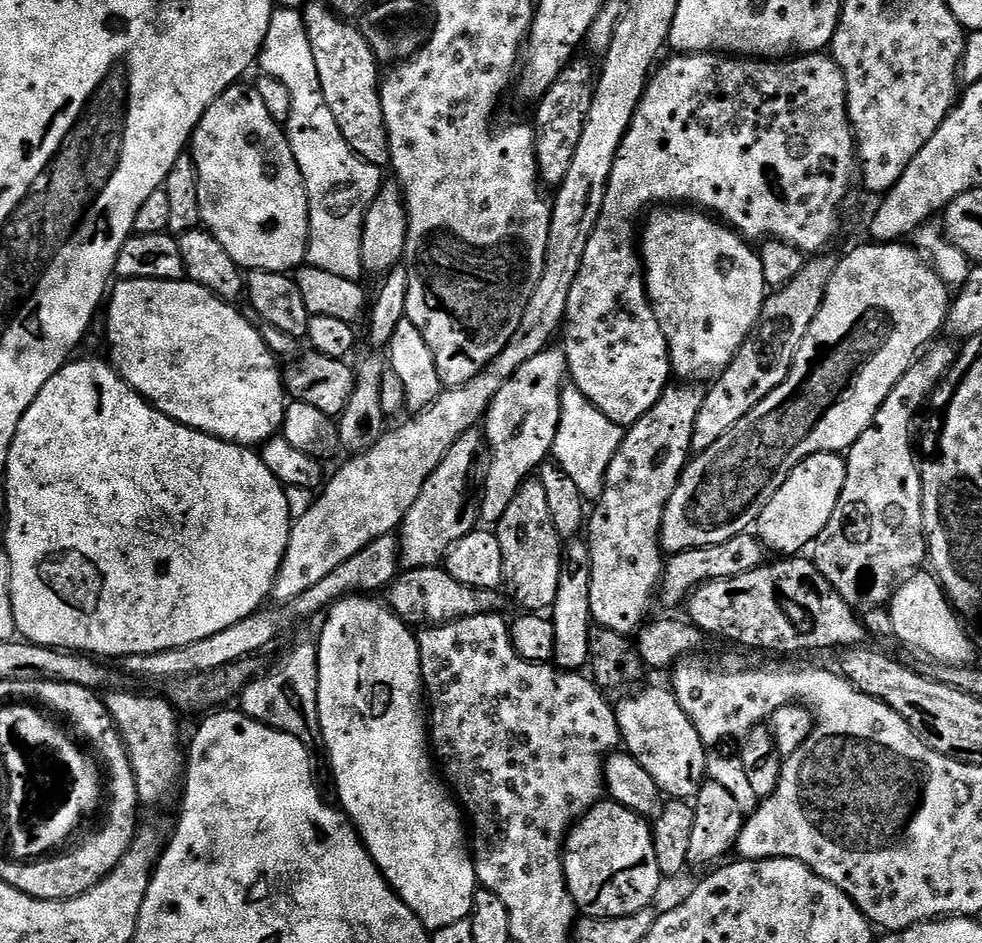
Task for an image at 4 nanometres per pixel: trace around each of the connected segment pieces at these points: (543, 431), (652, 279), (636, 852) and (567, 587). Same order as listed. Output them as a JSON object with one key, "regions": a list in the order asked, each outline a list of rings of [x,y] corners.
{"regions":[[[[549,346],[534,358],[522,362],[516,373],[494,394],[482,421],[482,436],[492,447],[488,456],[488,473],[484,476],[484,493],[478,496],[481,517],[495,521],[510,506],[520,485],[529,479],[552,456],[558,433],[560,394],[566,387],[568,363],[564,349]]],[[[668,206],[652,214],[644,228],[644,241],[641,244],[639,241],[638,252],[642,257],[642,281],[648,303],[658,318],[658,326],[662,326],[673,373],[684,382],[699,381],[699,376],[715,378],[736,356],[748,331],[760,317],[766,299],[762,262],[754,248],[752,252],[751,243],[741,239],[727,223],[703,211]]],[[[611,798],[601,799],[572,825],[564,842],[562,861],[564,882],[576,904],[577,913],[584,918],[614,919],[633,915],[655,901],[656,891],[662,883],[649,821]]],[[[572,538],[560,549],[558,592],[550,609],[553,626],[554,652],[552,660],[560,670],[580,670],[589,663],[588,631],[594,625],[590,610],[590,578],[592,567],[588,561],[588,541]]]]}

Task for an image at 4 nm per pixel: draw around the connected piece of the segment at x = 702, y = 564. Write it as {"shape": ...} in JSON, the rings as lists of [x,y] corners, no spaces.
{"shape":[[[752,534],[726,538],[726,542],[718,542],[710,546],[673,552],[662,564],[662,575],[658,583],[659,603],[661,600],[668,608],[676,608],[679,604],[681,607],[700,585],[708,584],[712,580],[738,578],[738,574],[746,574],[765,563],[766,549]]]}

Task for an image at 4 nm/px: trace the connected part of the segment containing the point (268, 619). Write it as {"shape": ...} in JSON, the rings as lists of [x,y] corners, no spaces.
{"shape":[[[395,535],[383,536],[370,546],[358,550],[354,558],[342,562],[338,570],[326,574],[322,582],[310,586],[293,600],[277,603],[276,608],[261,607],[252,615],[242,618],[234,626],[226,626],[226,630],[218,630],[218,634],[210,634],[210,638],[201,638],[198,642],[190,642],[190,646],[178,646],[174,650],[162,650],[154,654],[134,654],[122,660],[122,671],[125,677],[141,676],[144,680],[164,680],[171,682],[182,676],[193,676],[202,672],[213,672],[224,668],[235,660],[255,657],[255,652],[272,644],[295,620],[304,620],[307,616],[319,617],[321,613],[332,607],[338,600],[353,594],[380,594],[396,579],[402,565],[398,559],[398,540]]]}

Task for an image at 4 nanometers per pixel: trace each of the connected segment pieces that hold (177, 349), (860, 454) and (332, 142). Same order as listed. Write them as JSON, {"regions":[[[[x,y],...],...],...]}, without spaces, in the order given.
{"regions":[[[[117,279],[115,283],[111,285],[110,295],[106,300],[106,308],[108,304],[108,353],[106,353],[107,359],[110,361],[113,368],[116,369],[117,374],[132,387],[135,392],[140,395],[143,400],[147,400],[152,407],[157,408],[162,414],[166,414],[172,420],[178,421],[179,424],[184,424],[188,428],[194,428],[197,432],[207,432],[209,436],[216,436],[219,440],[226,440],[229,444],[243,444],[245,446],[257,446],[263,440],[268,440],[272,435],[281,431],[284,422],[284,409],[286,407],[286,393],[284,391],[284,384],[282,381],[282,372],[276,364],[278,364],[277,357],[273,356],[271,350],[265,346],[264,339],[260,337],[257,325],[251,324],[246,317],[240,316],[240,312],[229,301],[221,300],[219,296],[215,296],[210,290],[206,290],[202,286],[198,286],[190,279],[183,280],[121,280]]],[[[935,344],[907,368],[894,390],[890,390],[886,402],[882,402],[874,414],[872,425],[847,449],[846,486],[842,486],[842,494],[838,498],[838,506],[834,506],[834,514],[830,514],[830,522],[826,522],[810,548],[816,569],[853,610],[883,609],[891,601],[901,577],[919,569],[928,554],[922,522],[922,482],[917,457],[912,457],[912,436],[908,433],[908,423],[915,418],[924,399],[935,390],[936,383],[945,379],[954,363],[954,348],[952,352],[948,344]]],[[[277,7],[270,18],[266,38],[260,47],[258,68],[263,75],[282,82],[288,91],[288,118],[286,135],[288,145],[294,154],[294,162],[304,179],[304,189],[308,195],[308,251],[306,260],[318,270],[330,270],[338,278],[359,281],[365,275],[360,249],[360,231],[366,205],[380,188],[381,169],[360,160],[352,152],[346,140],[339,133],[334,117],[326,107],[326,101],[320,93],[318,71],[314,66],[314,57],[310,50],[306,28],[301,13],[295,8]]]]}

